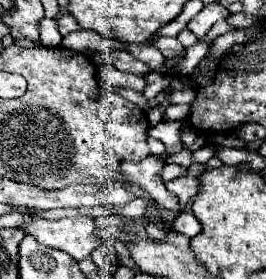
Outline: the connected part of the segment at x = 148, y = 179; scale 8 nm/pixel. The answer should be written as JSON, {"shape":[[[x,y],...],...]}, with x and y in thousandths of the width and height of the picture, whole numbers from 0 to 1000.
{"shape":[[[564,556],[549,573],[519,581],[466,581],[459,588],[459,631],[496,645],[504,659],[526,659],[534,674],[549,674],[549,688],[564,688],[564,703],[624,753],[639,760],[677,760],[677,724],[654,695],[639,695],[602,638],[602,602],[609,588],[624,588],[598,559]]]}

